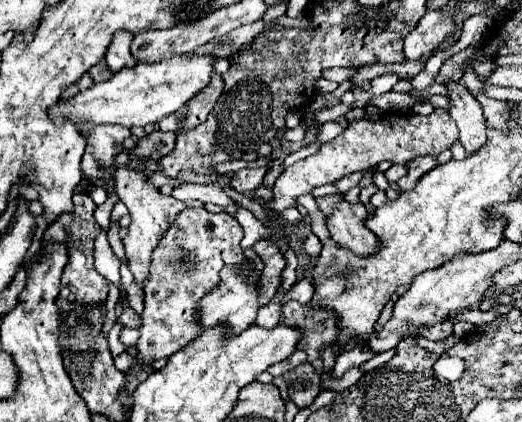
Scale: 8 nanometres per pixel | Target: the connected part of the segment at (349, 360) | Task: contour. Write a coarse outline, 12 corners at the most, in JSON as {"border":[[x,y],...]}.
{"border":[[355,350],[339,354],[331,370],[331,378],[343,378],[349,368],[361,366],[375,354]]}

